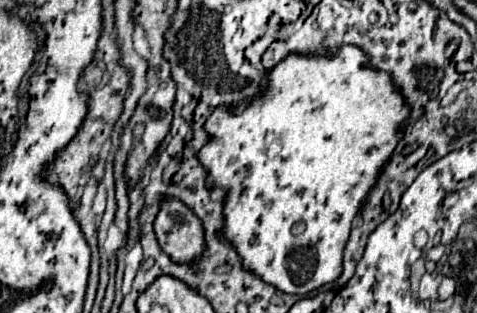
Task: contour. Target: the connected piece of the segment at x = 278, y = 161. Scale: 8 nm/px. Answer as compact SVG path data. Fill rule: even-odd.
M341 48L333 60L305 60L305 56L289 56L289 60L281 60L277 68L269 74L269 92L265 96L251 100L247 108L215 108L209 120L205 122L205 130L211 134L211 142L205 144L199 152L201 164L207 168L209 174L209 186L223 188L227 192L227 204L225 204L225 232L223 236L237 248L237 252L243 258L245 268L261 276L267 284L273 284L277 290L287 294L299 294L305 296L311 290L317 290L323 284L335 282L341 276L341 258L343 248L347 244L351 224L361 208L361 200L365 198L365 192L369 192L375 186L379 168L389 160L391 152L397 146L397 124L409 116L409 108L405 108L405 98L399 94L397 88L393 88L393 82L385 72L373 72L373 68L365 68L365 54L361 48Z

